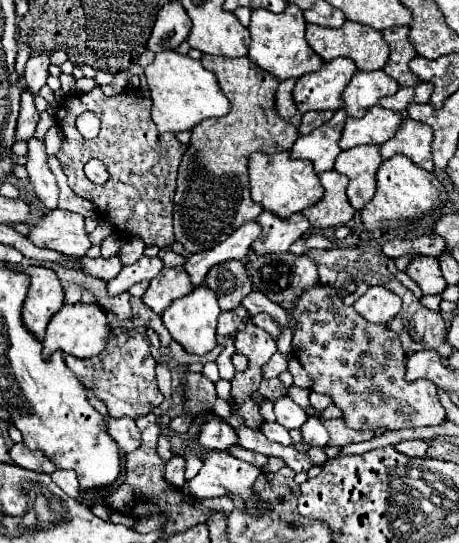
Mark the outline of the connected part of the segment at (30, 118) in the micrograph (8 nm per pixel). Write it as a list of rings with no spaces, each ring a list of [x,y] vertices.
[[[24,89],[22,99],[20,99],[18,123],[16,123],[16,139],[28,143],[28,139],[32,139],[32,135],[34,135],[36,123],[38,123],[38,111],[34,107],[34,95]]]

